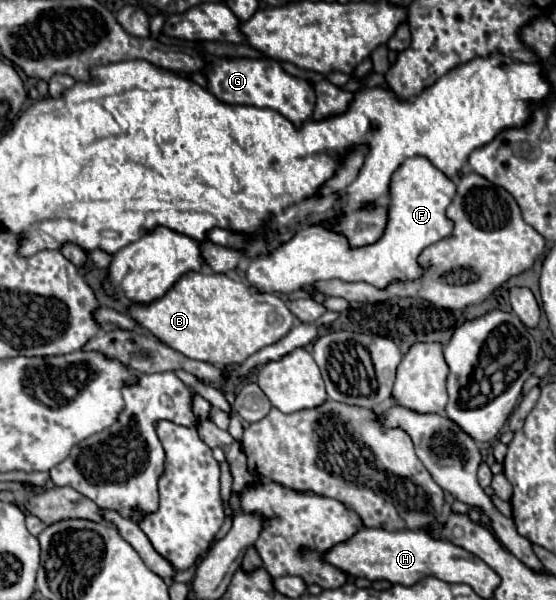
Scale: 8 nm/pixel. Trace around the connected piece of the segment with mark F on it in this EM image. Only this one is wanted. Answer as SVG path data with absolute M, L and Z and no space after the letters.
M422 156L408 158L396 170L396 176L392 176L388 228L376 244L348 248L348 240L344 240L344 236L336 236L316 224L304 226L296 230L296 236L290 242L282 244L268 256L254 256L246 270L246 282L264 294L292 294L296 290L308 290L320 280L368 282L378 290L386 290L396 280L422 280L428 268L418 262L418 256L428 246L448 238L454 230L454 222L446 216L446 208L450 206L454 194L456 184L428 160Z

